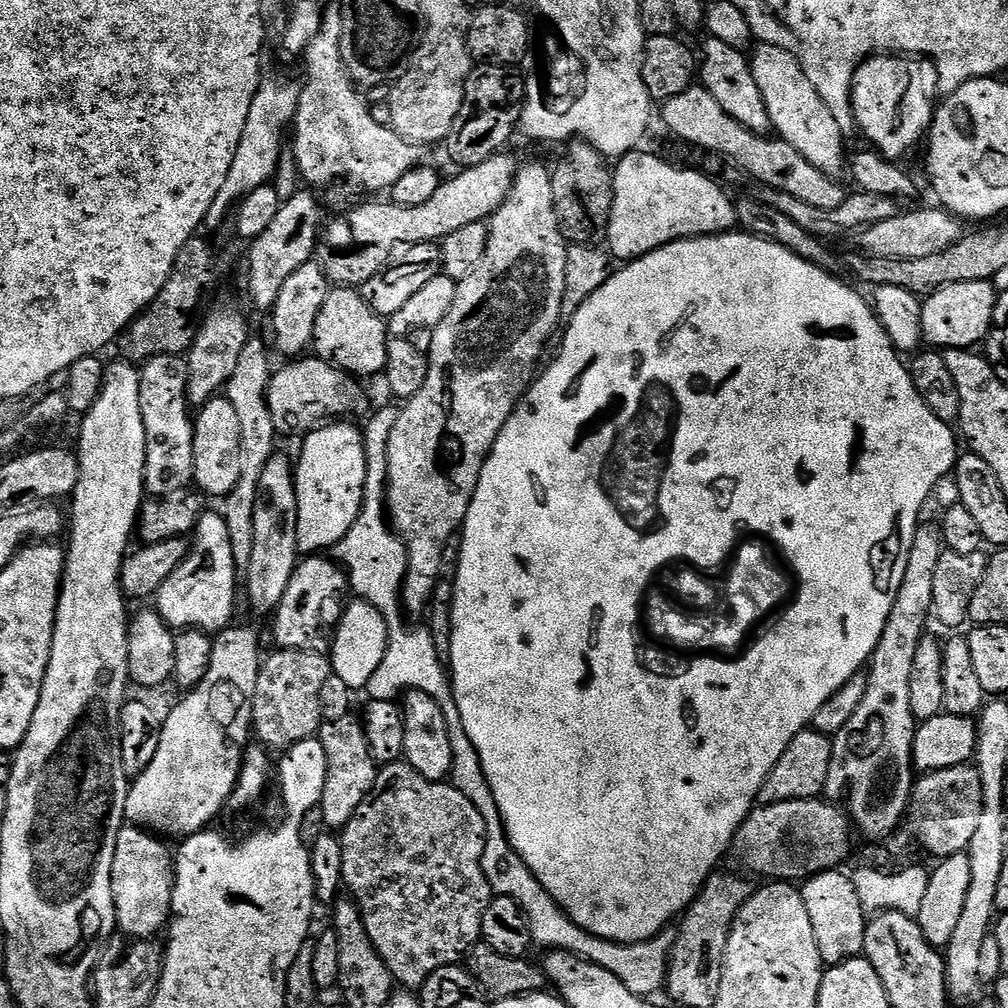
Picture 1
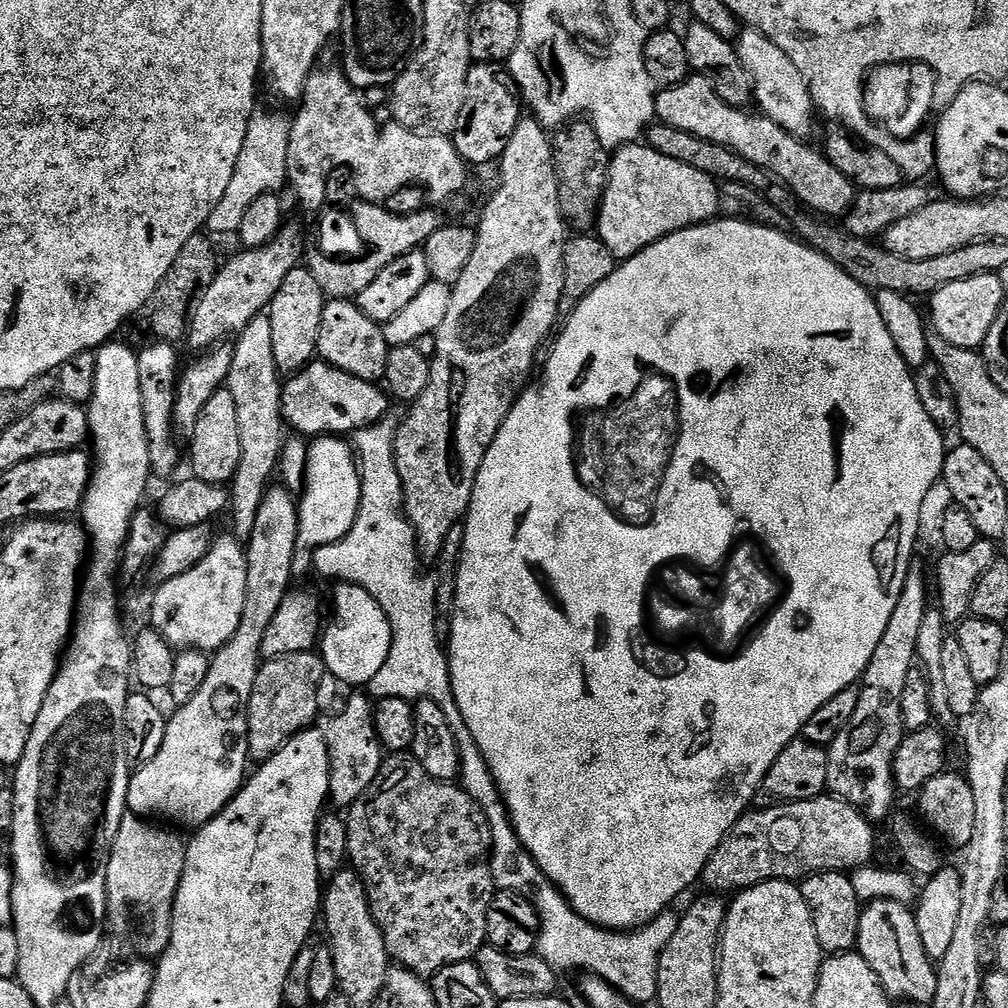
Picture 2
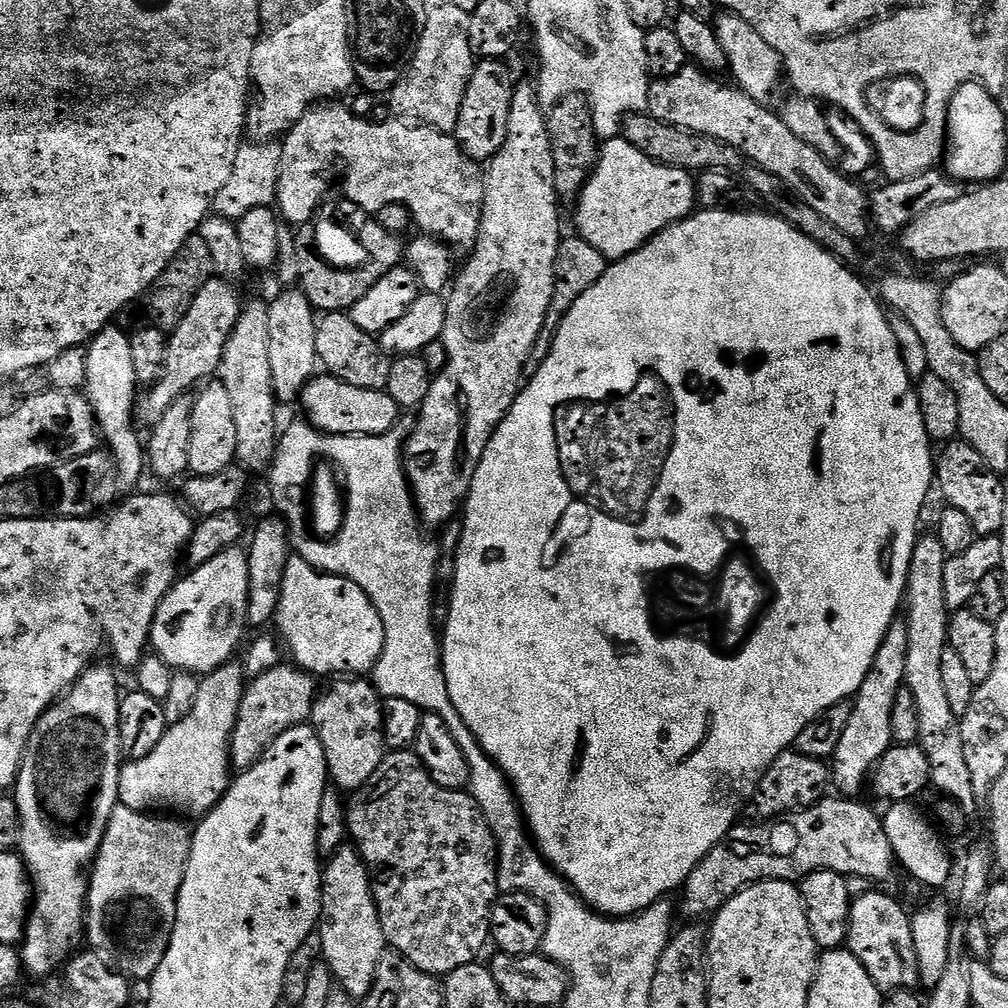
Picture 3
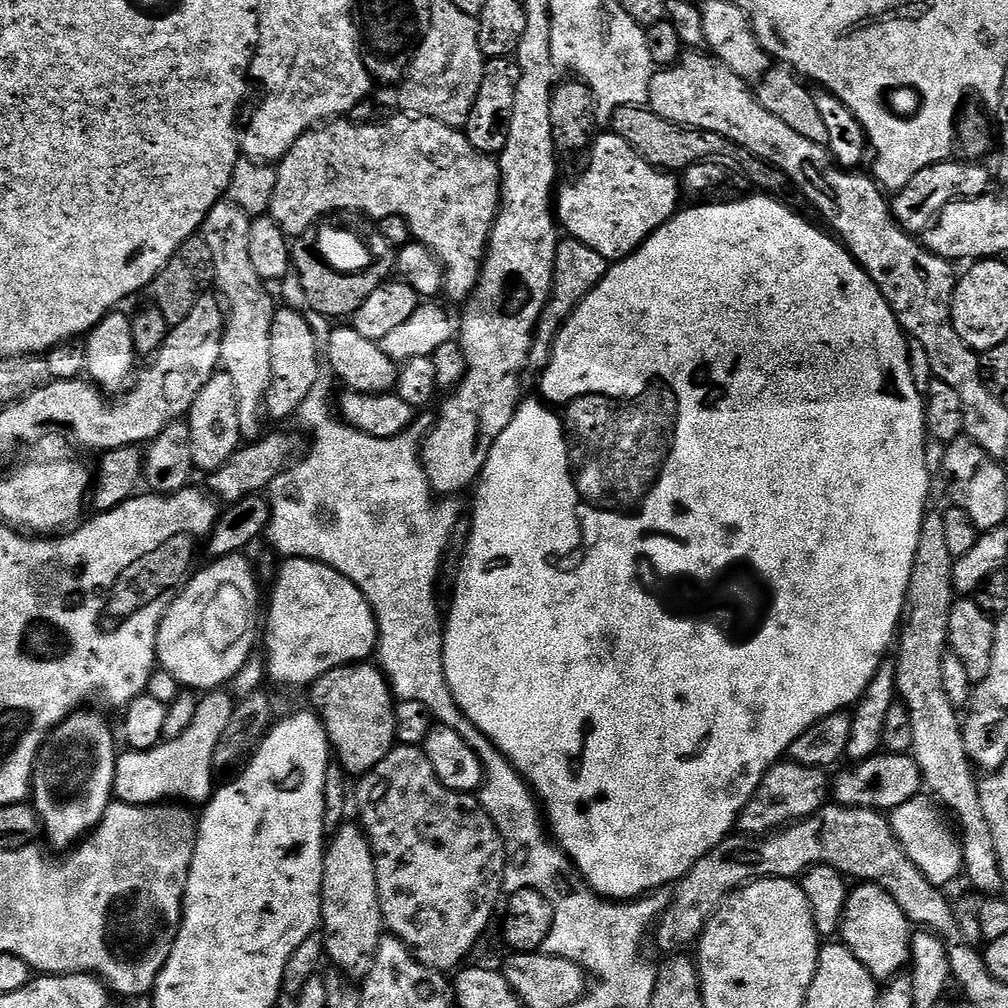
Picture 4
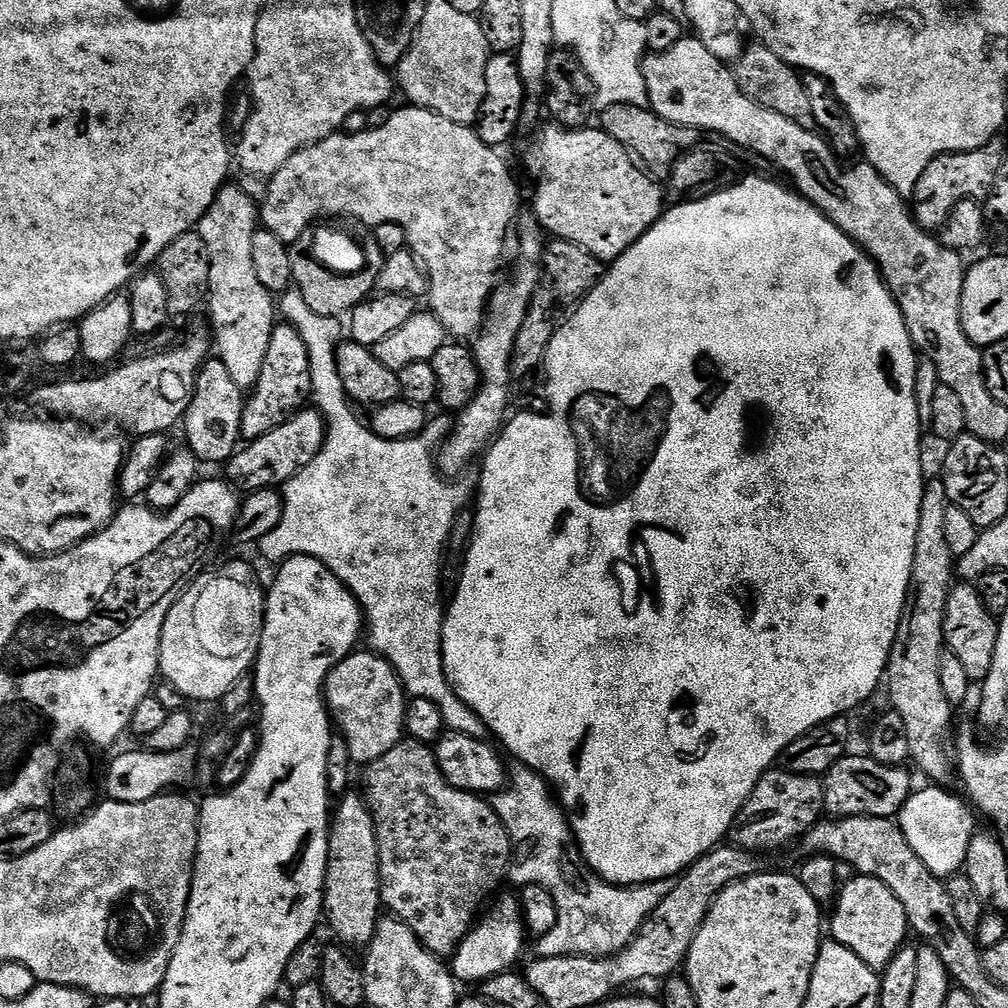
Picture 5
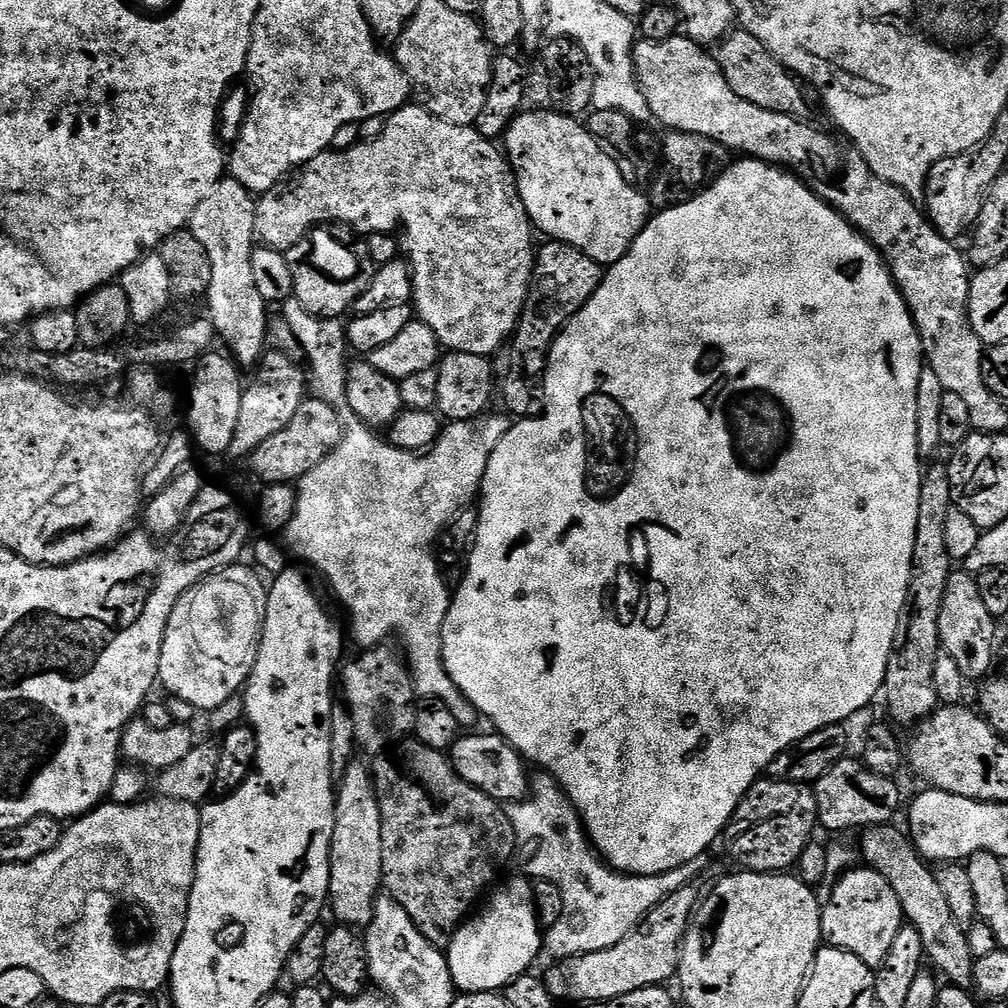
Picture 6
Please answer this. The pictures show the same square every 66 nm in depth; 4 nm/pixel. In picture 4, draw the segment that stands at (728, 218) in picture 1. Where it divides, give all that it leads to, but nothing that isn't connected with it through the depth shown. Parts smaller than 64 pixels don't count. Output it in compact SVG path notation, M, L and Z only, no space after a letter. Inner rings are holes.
M611 134L597 135L590 145L592 161L588 169L573 184L559 189L554 200L554 215L571 239L586 242L590 250L598 250L602 258L610 262L625 260L631 256L645 240L649 240L659 228L672 219L681 207L682 184L675 175L655 168L646 162L630 146L630 142L622 142L622 138Z

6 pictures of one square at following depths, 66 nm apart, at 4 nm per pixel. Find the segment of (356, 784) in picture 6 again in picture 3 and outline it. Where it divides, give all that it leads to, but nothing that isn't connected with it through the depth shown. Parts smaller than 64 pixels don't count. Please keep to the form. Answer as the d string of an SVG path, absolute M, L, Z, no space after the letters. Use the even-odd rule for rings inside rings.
M345 846L327 857L320 878L322 960L330 966L335 983L356 1000L364 1001L374 986L378 966L386 951L378 906L372 893L372 876L354 846Z

